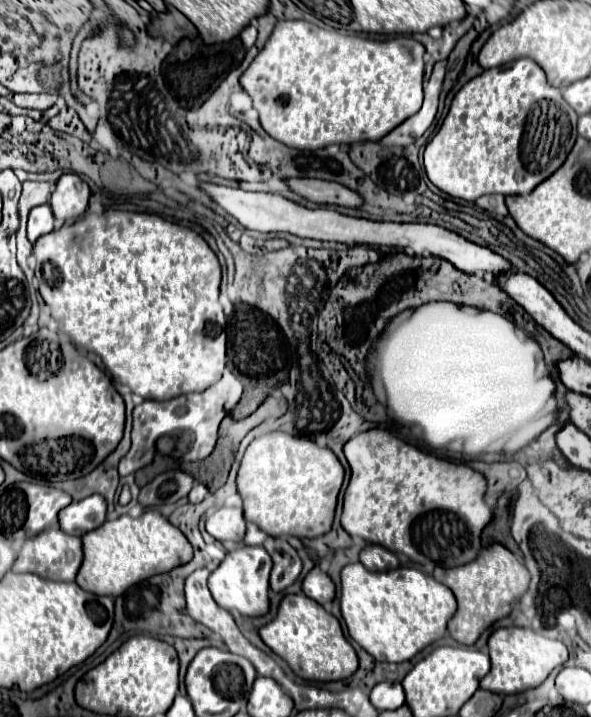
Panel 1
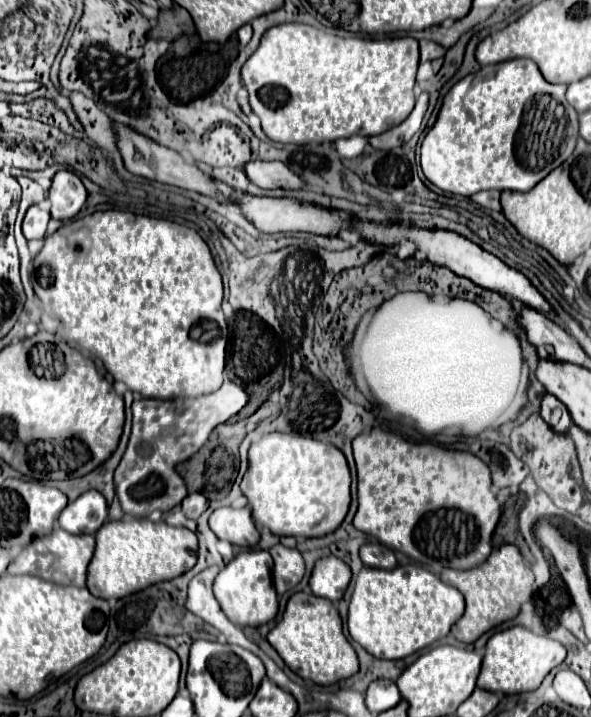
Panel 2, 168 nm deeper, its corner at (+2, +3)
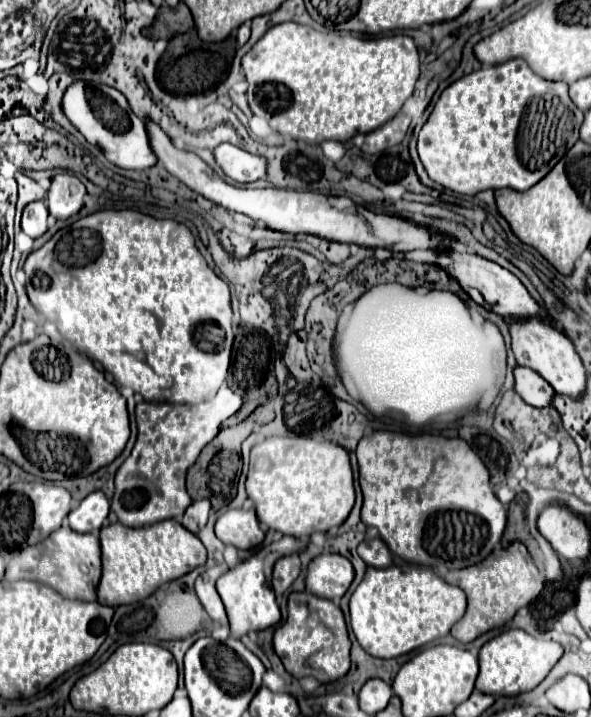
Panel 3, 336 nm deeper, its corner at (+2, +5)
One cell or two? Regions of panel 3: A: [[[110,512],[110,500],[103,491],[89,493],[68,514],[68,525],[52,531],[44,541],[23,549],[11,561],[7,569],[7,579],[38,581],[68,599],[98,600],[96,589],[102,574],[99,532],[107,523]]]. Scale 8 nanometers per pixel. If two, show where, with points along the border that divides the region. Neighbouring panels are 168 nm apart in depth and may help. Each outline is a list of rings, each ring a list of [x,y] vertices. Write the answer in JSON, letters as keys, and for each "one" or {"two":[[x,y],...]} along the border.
{"A":{"two":[[69,523],[77,532],[96,531],[98,533]]}}

